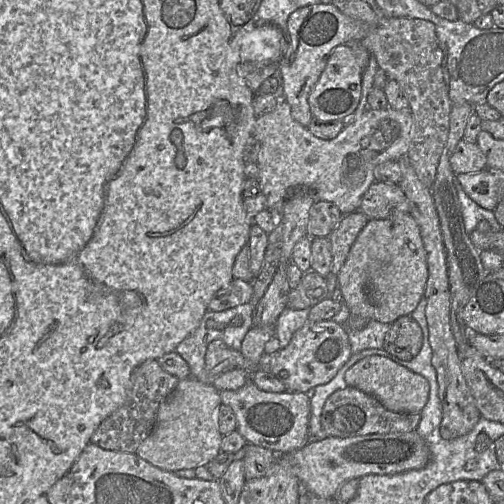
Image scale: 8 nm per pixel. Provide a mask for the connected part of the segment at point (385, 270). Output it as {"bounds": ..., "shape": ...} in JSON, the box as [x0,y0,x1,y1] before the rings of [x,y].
{"bounds":[337,213,427,324],"shape":[[[410,213],[369,220],[337,274],[342,302],[350,314],[387,324],[416,309],[424,296],[427,280],[427,254],[419,226]]]}

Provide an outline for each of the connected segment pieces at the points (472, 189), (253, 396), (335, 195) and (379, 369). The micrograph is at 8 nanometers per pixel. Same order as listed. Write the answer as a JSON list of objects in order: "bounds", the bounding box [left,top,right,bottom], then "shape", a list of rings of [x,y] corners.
[{"bounds":[457,169,498,211],"shape":[[[487,169],[476,173],[458,174],[457,179],[465,193],[476,204],[494,211],[498,205],[498,196],[494,178]]]},{"bounds":[219,375,311,454],"shape":[[[251,375],[251,379],[247,381],[247,383],[238,390],[223,390],[219,391],[222,404],[229,406],[236,417],[237,420],[237,431],[244,437],[248,444],[260,446],[266,449],[273,451],[275,454],[291,454],[305,445],[307,445],[310,441],[309,438],[309,420],[310,420],[310,413],[311,413],[311,400],[309,398],[308,393],[300,393],[300,392],[288,392],[287,390],[282,393],[272,393],[272,392],[265,392],[260,390],[253,382]]]},{"bounds":[253,99,412,217],"shape":[[[280,99],[275,109],[269,113],[256,117],[253,136],[260,142],[257,165],[259,168],[258,182],[261,193],[266,197],[268,210],[277,217],[281,217],[283,206],[289,198],[290,190],[298,187],[309,192],[315,201],[324,200],[335,204],[343,216],[359,211],[364,194],[376,180],[374,169],[386,161],[406,158],[411,141],[412,115],[410,109],[395,110],[367,109],[354,122],[346,125],[340,133],[332,139],[322,139],[314,136],[307,127],[297,122],[291,116],[291,107]]]},{"bounds":[345,356,429,413],"shape":[[[368,356],[345,373],[347,386],[355,387],[377,399],[387,410],[397,413],[420,413],[429,396],[429,383],[420,374],[382,356]]]}]

